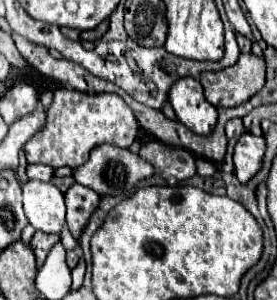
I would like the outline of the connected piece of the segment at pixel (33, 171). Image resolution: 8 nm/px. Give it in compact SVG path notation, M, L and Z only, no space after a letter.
M28 165L26 171L28 171L30 179L38 179L38 181L50 181L54 175L54 169L46 167L46 165Z

